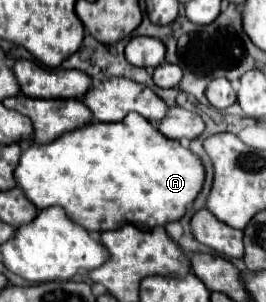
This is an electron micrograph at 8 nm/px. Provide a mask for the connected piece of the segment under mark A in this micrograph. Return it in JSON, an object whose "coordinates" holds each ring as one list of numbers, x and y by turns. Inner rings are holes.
{"coordinates":[[128,113,118,123,92,123,82,129,70,131,48,145,32,145,22,151,16,167,18,187,24,189,26,197,38,207,48,209,60,205,68,217,88,231,110,231,120,225,136,225,140,231,148,231,170,221,184,217,188,205,194,203,204,185,204,165,198,155,180,143,164,137,150,121,138,113]]}

